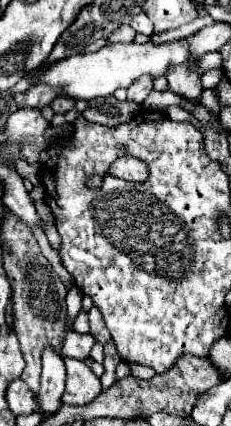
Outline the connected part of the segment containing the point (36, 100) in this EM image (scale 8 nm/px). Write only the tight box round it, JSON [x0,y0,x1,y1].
[16,85,60,109]

